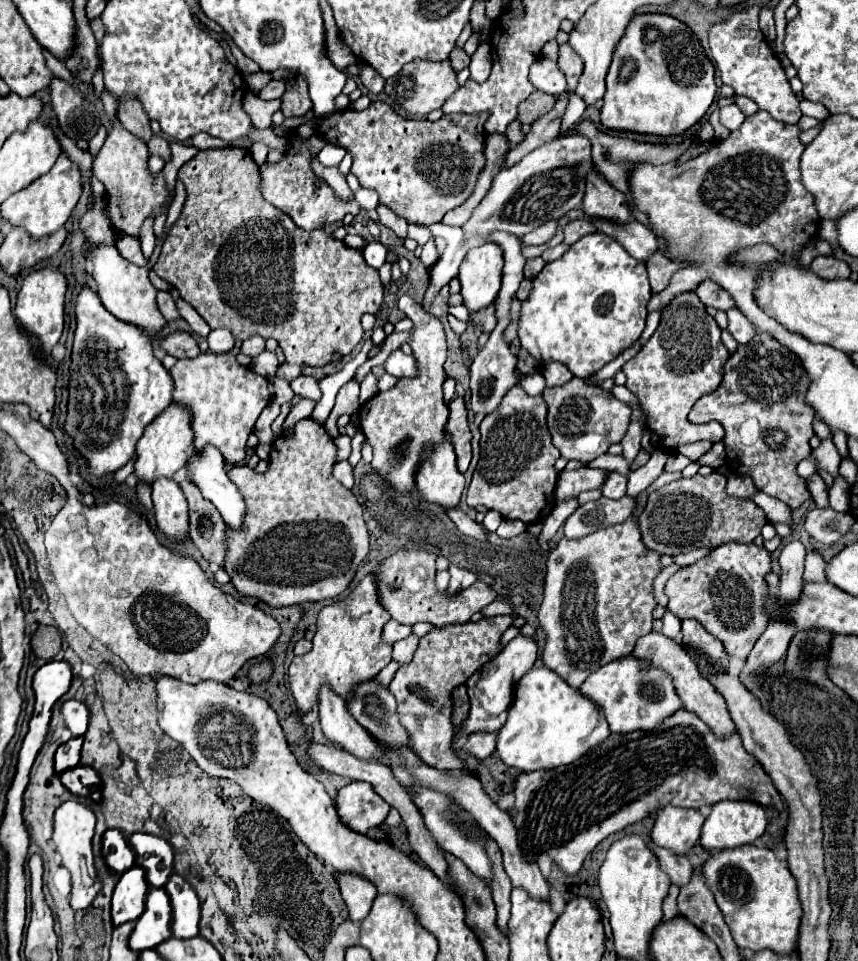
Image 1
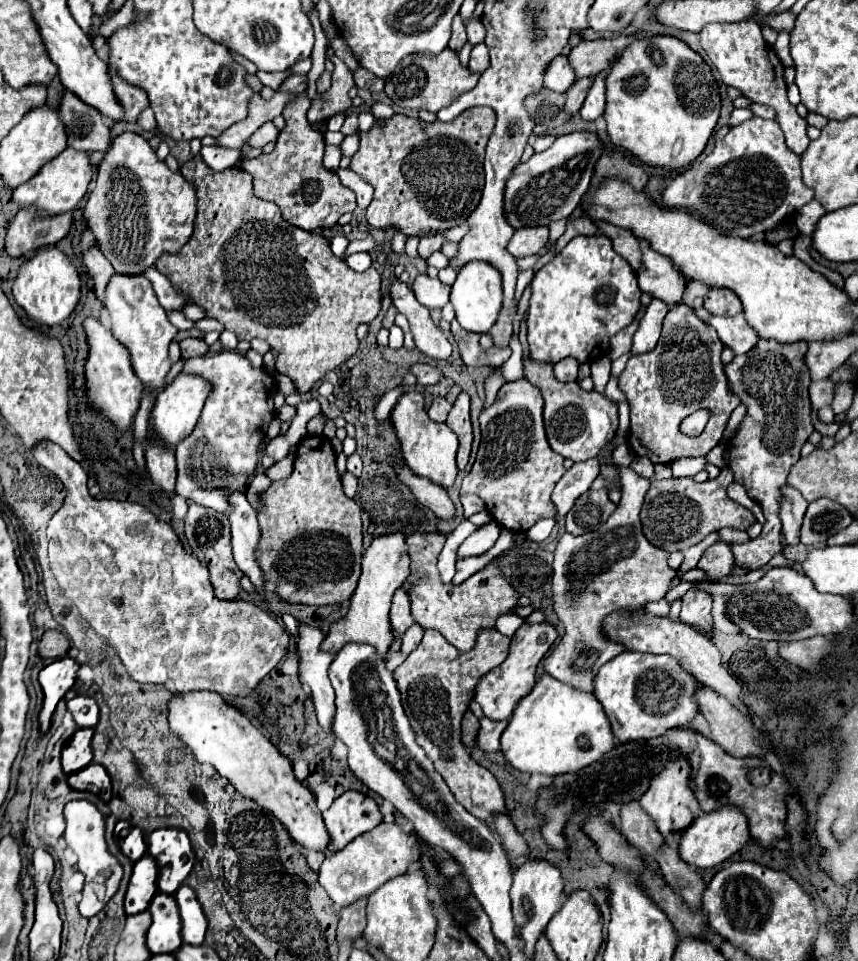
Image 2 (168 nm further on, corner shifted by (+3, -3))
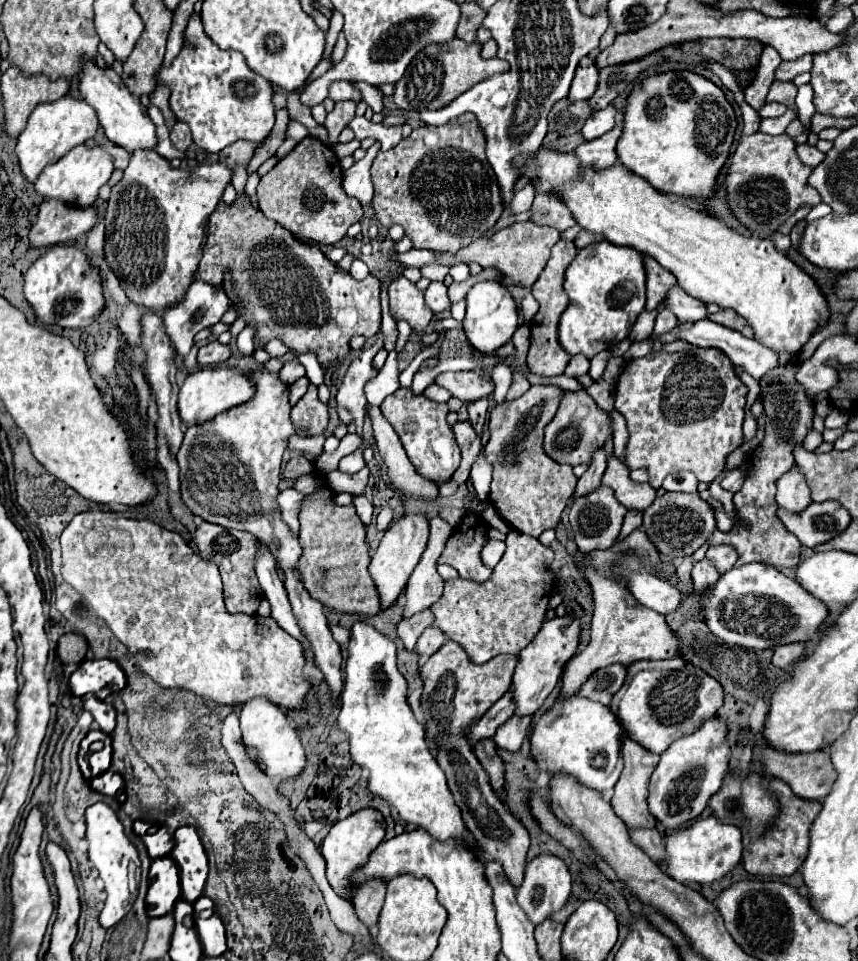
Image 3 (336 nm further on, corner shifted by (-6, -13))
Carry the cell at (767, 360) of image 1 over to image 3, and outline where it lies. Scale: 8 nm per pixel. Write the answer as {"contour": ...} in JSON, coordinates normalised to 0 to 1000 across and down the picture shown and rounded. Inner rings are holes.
{"contour":[[[911,378],[886,396],[886,413],[890,417],[890,430],[895,434],[893,438],[893,455],[888,463],[879,469],[874,484],[876,492],[867,501],[867,507],[855,513],[855,530],[867,540],[867,544],[855,544],[853,553],[841,555],[832,553],[828,559],[828,567],[841,567],[851,565],[860,573],[860,588],[869,588],[876,584],[900,588],[904,592],[911,590],[928,590],[932,584],[932,563],[907,542],[904,538],[904,501],[916,492],[921,486],[925,486],[925,473],[923,465],[932,459],[937,459],[939,451],[946,444],[949,426],[944,421],[944,415],[939,413],[937,405],[925,396],[925,388],[930,386],[932,378]]]}

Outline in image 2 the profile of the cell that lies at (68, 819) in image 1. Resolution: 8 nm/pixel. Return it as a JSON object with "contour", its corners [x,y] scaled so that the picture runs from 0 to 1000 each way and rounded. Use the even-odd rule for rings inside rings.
{"contour":[[[80,834],[76,838],[73,848],[76,848],[76,856],[78,856],[73,873],[78,875],[78,881],[85,883],[85,888],[90,890],[90,904],[99,911],[97,933],[92,938],[92,950],[97,954],[108,954],[113,948],[118,948],[125,942],[125,938],[136,927],[139,917],[143,913],[143,904],[136,898],[136,894],[125,886],[122,852],[108,836],[104,836],[104,834]]]}

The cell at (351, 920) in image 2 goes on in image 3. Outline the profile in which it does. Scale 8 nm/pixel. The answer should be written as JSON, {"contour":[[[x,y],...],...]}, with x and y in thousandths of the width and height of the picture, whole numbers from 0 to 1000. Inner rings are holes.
{"contour":[[[443,913],[422,917],[422,921],[417,921],[417,925],[413,927],[410,942],[413,942],[417,956],[427,965],[438,963],[443,946],[448,942],[448,931],[450,931],[450,917]]]}

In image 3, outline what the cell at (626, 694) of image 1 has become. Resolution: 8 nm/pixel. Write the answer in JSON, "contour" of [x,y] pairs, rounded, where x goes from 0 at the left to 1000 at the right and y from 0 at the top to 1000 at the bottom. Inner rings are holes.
{"contour":[[[786,684],[737,690],[725,717],[713,727],[711,738],[718,742],[734,769],[760,784],[772,784],[788,769],[809,763],[814,754],[832,746],[841,729],[841,713],[837,713],[832,704],[797,686]]]}

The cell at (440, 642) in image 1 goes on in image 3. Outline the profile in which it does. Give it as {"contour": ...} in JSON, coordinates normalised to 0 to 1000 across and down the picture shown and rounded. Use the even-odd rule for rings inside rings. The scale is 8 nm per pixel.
{"contour":[[[520,667],[492,694],[490,694],[490,704],[494,709],[494,719],[492,719],[492,740],[497,744],[497,763],[499,769],[503,771],[503,775],[508,777],[508,792],[515,798],[515,802],[520,804],[522,811],[522,819],[529,827],[531,838],[538,844],[538,852],[543,863],[550,867],[562,894],[566,896],[580,896],[592,913],[592,917],[599,921],[599,925],[604,925],[604,921],[608,919],[611,913],[611,902],[613,902],[613,888],[615,888],[615,879],[618,879],[618,871],[615,865],[611,863],[611,858],[592,844],[592,840],[578,829],[578,825],[573,823],[571,815],[569,815],[569,806],[562,800],[559,792],[555,790],[555,786],[550,784],[548,771],[543,771],[541,767],[541,759],[555,748],[562,746],[562,742],[566,742],[597,713],[597,700],[601,694],[601,684],[599,682],[580,682],[576,686],[571,686],[564,692],[555,692],[548,688],[548,684],[543,682],[543,677],[531,669],[531,667]]]}

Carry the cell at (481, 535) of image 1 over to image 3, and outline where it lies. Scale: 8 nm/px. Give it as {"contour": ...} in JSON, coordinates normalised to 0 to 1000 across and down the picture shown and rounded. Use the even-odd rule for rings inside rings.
{"contour":[[[427,421],[427,430],[434,436],[436,457],[441,461],[448,482],[452,484],[452,496],[459,503],[459,507],[476,515],[492,517],[497,521],[508,521],[510,507],[503,501],[499,501],[497,496],[485,492],[483,484],[476,480],[476,476],[471,471],[471,465],[459,448],[459,444],[445,434],[445,428],[441,424]]]}

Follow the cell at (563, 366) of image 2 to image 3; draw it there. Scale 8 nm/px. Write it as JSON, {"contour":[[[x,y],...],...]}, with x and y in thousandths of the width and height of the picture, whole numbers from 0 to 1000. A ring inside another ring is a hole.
{"contour":[[[674,369],[674,371],[664,371],[664,376],[662,376],[662,380],[660,380],[657,390],[674,394],[676,390],[685,388],[685,382],[688,382],[688,376],[685,376],[683,371],[678,371],[678,369]]]}

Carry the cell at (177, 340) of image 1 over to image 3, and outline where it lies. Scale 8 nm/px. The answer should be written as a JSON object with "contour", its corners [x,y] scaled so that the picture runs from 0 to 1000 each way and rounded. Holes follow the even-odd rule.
{"contour":[[[245,355],[242,359],[233,361],[233,365],[231,365],[231,378],[233,378],[235,382],[263,378],[268,371],[270,371],[268,359],[259,359],[259,357],[254,357],[254,355]]]}

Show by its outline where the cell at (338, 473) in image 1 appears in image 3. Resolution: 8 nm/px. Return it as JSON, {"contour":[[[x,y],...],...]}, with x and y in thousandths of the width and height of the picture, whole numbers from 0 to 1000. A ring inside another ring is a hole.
{"contour":[[[417,515],[417,517],[413,517],[413,528],[415,528],[415,534],[417,534],[417,538],[422,540],[422,544],[424,544],[424,546],[431,546],[431,542],[434,542],[434,532],[436,532],[434,523],[431,523],[424,515]]]}

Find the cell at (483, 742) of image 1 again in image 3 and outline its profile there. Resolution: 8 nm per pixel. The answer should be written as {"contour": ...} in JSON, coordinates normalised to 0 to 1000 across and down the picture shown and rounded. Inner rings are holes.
{"contour":[[[597,744],[576,765],[576,773],[590,781],[604,781],[618,763],[620,746]]]}

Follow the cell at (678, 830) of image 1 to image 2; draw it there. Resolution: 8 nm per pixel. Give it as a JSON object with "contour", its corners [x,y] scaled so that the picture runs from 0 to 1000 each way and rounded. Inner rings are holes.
{"contour":[[[798,790],[775,794],[775,800],[761,809],[759,819],[747,829],[745,836],[747,836],[749,844],[759,848],[759,852],[763,854],[770,869],[798,865],[808,856],[808,852],[812,852],[810,844],[815,844],[815,836],[812,836],[808,823],[803,821],[803,796],[798,794]]]}

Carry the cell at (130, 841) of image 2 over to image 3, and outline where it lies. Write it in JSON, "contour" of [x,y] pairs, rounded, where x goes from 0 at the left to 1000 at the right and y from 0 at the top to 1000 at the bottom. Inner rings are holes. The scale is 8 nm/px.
{"contour":[[[186,858],[177,867],[168,869],[168,877],[172,881],[175,892],[184,894],[184,892],[193,892],[198,888],[198,883],[203,881],[203,871],[196,867],[196,861]]]}

